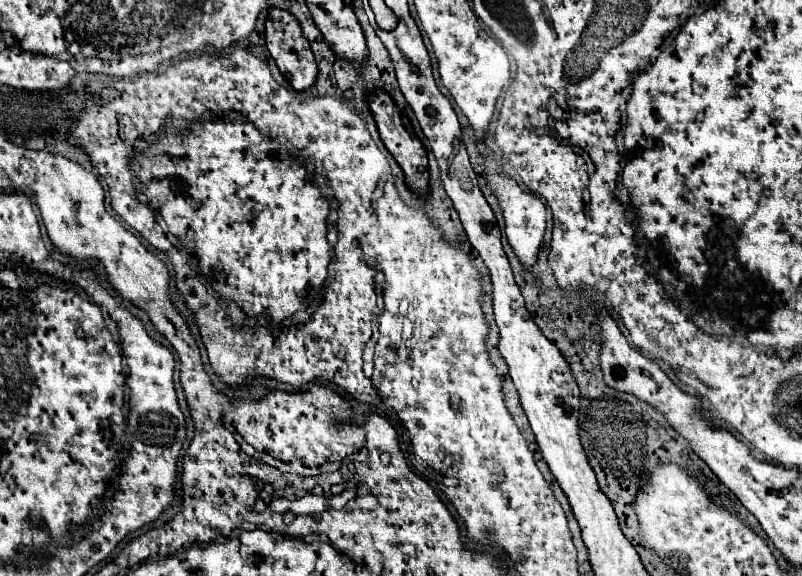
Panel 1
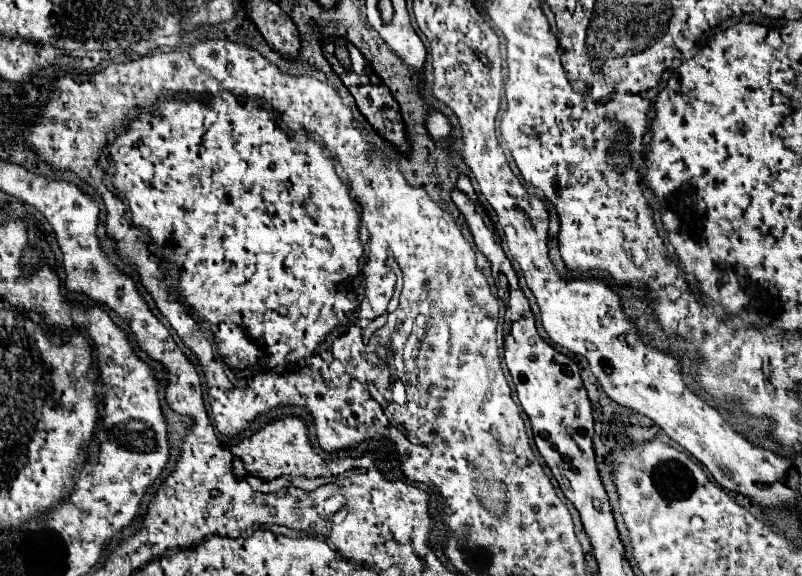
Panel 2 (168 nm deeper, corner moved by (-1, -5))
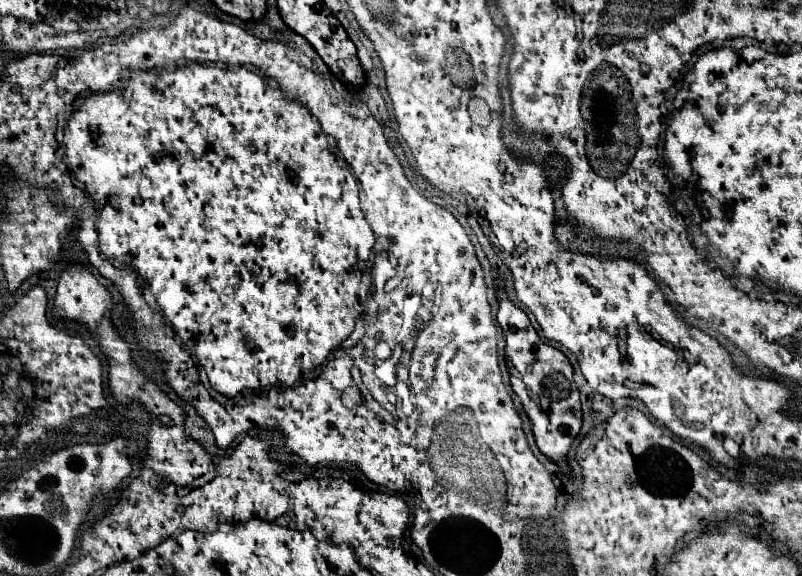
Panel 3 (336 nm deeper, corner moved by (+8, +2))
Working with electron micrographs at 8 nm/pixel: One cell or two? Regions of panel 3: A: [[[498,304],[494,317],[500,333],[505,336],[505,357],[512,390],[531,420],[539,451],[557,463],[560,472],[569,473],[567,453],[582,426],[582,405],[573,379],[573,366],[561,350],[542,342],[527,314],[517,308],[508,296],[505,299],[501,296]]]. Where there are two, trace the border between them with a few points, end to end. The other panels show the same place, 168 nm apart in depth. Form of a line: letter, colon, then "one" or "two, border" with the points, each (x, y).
A: one

